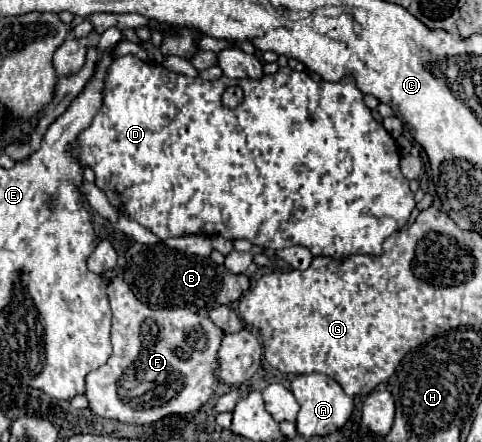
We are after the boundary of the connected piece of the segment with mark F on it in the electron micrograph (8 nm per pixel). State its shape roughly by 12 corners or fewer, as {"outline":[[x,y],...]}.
{"outline":[[108,283],[90,409],[150,425],[212,395],[222,331]]}

